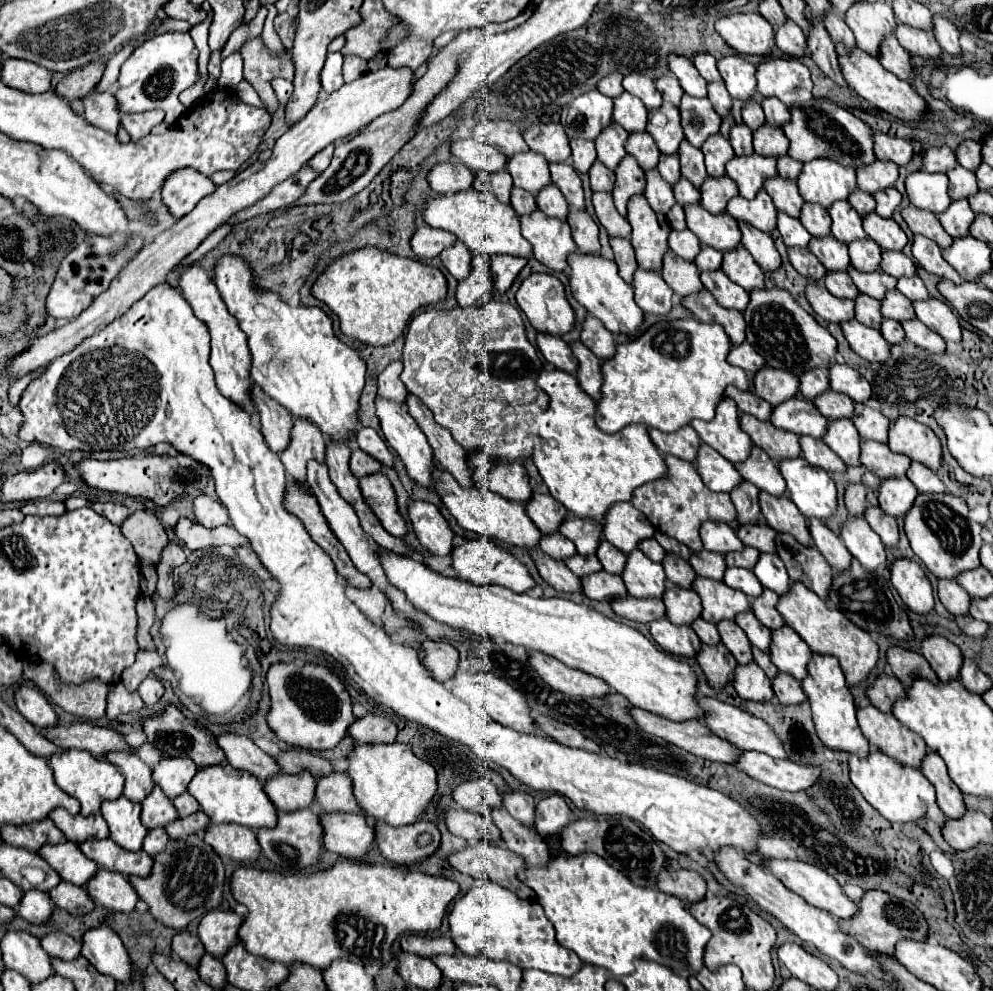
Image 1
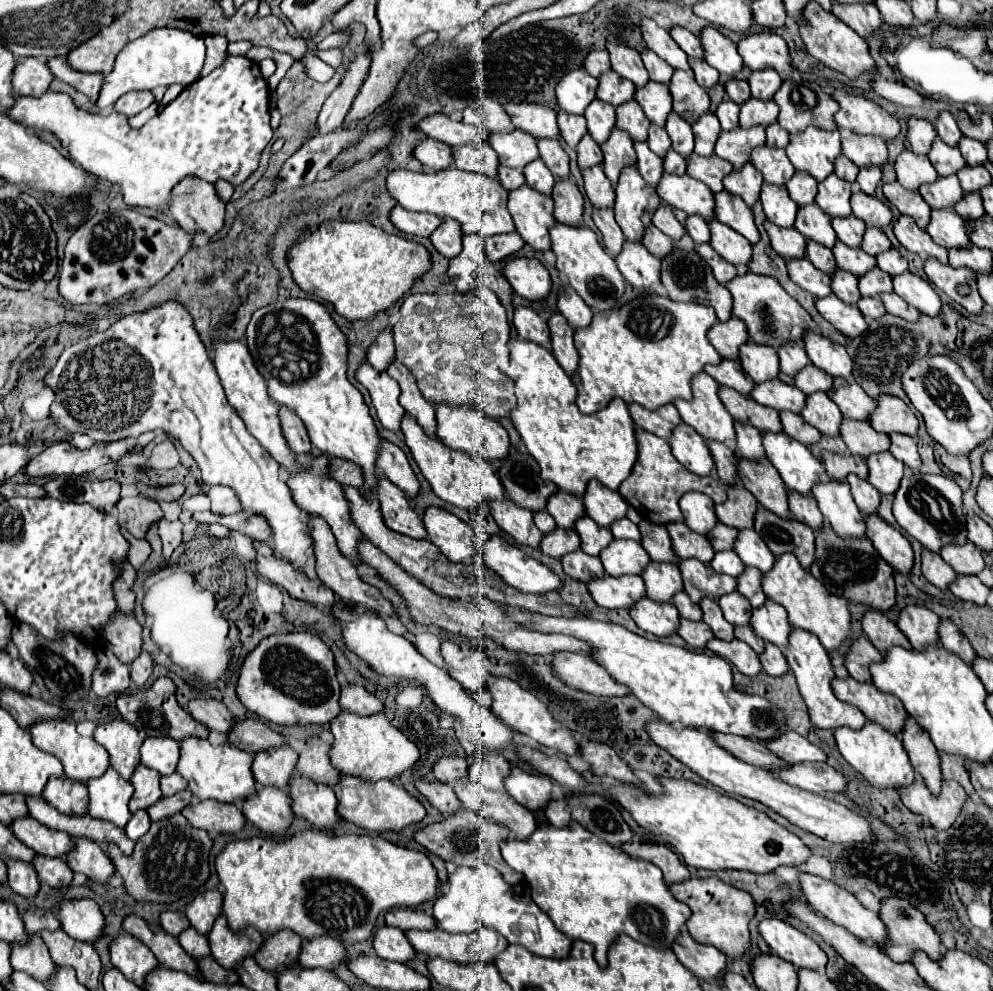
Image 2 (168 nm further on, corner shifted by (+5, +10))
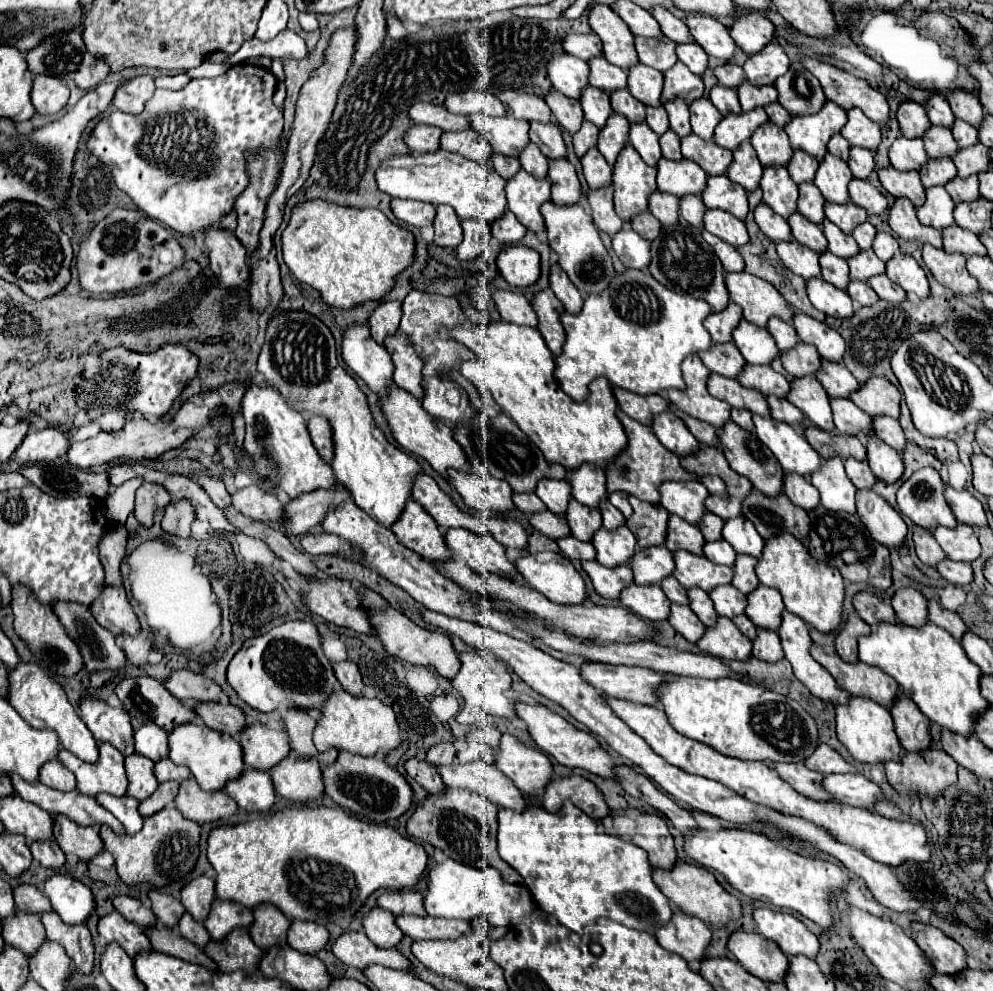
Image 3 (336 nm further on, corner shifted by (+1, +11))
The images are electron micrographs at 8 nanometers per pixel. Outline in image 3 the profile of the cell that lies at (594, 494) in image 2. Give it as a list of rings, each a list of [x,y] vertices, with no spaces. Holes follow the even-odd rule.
[[[585,463],[585,467],[577,467],[567,475],[573,497],[589,507],[599,507],[599,501],[607,497],[605,489],[605,473],[601,467],[593,467],[593,463]]]

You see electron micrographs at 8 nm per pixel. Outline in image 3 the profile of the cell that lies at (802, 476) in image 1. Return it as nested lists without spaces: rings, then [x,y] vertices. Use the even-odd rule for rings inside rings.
[[[753,415],[753,423],[757,437],[773,451],[783,471],[811,475],[821,467],[817,451],[791,425],[761,415]]]

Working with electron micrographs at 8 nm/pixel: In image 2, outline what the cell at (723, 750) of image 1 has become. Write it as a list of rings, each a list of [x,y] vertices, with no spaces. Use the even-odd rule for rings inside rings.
[[[713,736],[713,740],[717,744],[721,744],[721,748],[731,752],[735,758],[739,758],[739,760],[743,760],[747,764],[761,766],[761,768],[771,768],[771,766],[785,764],[781,758],[777,758],[773,752],[769,752],[761,742],[755,742],[751,738],[743,738],[743,736]]]

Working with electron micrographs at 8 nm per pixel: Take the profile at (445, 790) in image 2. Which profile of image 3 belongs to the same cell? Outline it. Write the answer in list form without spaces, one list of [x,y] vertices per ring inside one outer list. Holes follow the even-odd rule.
[[[415,757],[407,759],[405,761],[405,771],[431,795],[437,795],[445,789],[445,783],[439,777],[437,769],[427,761],[421,761],[421,759],[415,759]]]

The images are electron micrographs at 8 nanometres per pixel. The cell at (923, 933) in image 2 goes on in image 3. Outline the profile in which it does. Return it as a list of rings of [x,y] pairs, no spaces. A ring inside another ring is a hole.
[[[913,923],[913,933],[917,933],[913,941],[929,957],[933,969],[939,975],[959,975],[961,971],[967,969],[965,949],[951,937],[947,937],[943,931],[939,931],[933,925]]]

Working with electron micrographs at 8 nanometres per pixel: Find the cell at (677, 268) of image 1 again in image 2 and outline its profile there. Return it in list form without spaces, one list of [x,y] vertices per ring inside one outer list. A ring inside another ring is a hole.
[[[655,226],[645,228],[645,236],[643,236],[643,246],[651,252],[657,254],[659,258],[669,256],[669,252],[673,252],[673,240],[665,234],[661,234]]]

